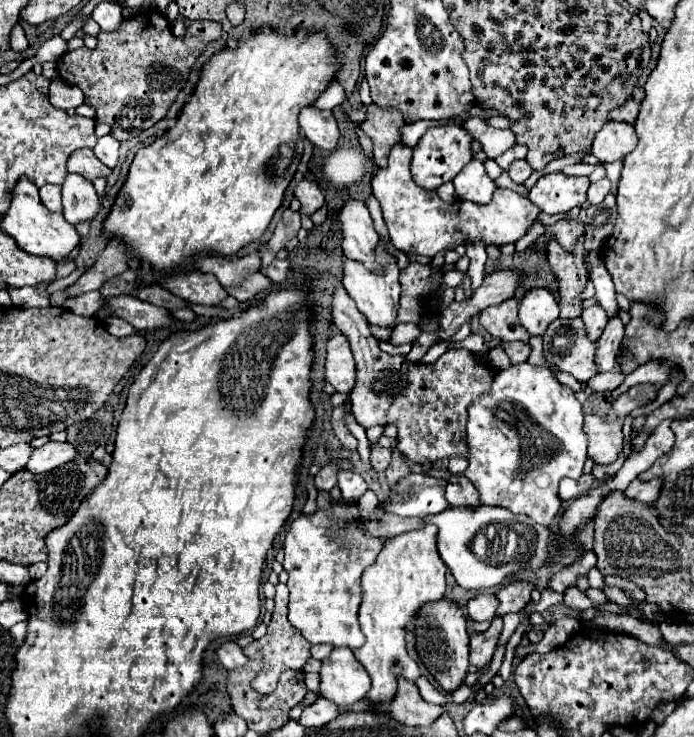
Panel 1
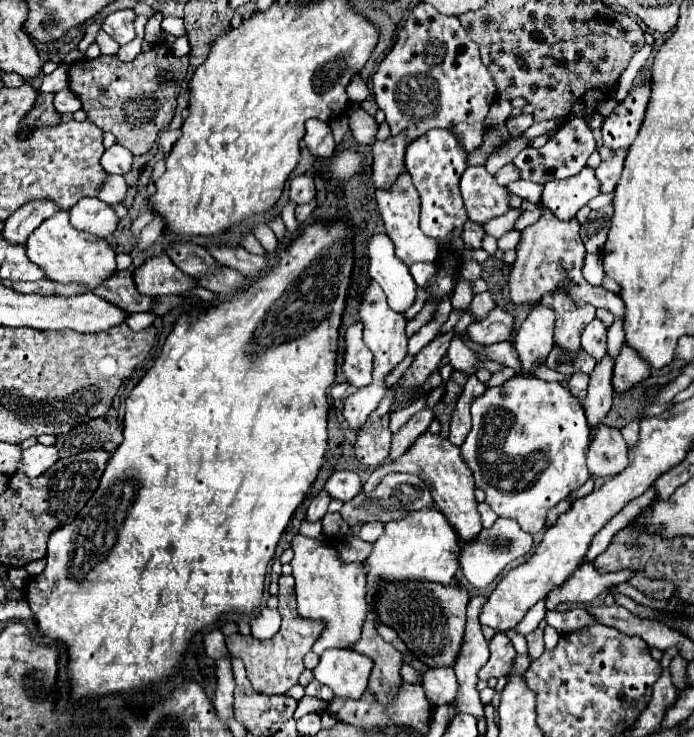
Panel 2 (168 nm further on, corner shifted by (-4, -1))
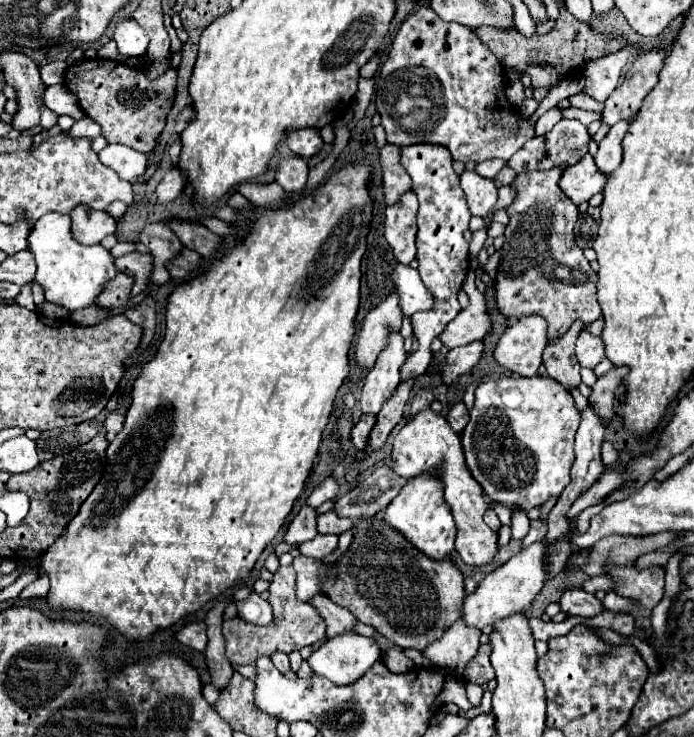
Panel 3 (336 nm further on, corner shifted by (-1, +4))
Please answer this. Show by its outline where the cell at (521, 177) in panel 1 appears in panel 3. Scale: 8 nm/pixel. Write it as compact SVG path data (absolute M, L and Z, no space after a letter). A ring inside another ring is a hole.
M489 159L489 161L483 161L475 167L475 171L479 171L483 177L489 177L489 179L495 179L497 173L505 167L507 163L503 159Z

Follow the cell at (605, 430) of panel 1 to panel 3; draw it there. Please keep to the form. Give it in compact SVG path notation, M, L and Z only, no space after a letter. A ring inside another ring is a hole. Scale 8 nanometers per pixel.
M605 441L603 447L601 447L601 459L603 459L603 465L615 463L617 457L619 457L619 453L617 453L617 449L613 447L613 443L611 443L611 441Z

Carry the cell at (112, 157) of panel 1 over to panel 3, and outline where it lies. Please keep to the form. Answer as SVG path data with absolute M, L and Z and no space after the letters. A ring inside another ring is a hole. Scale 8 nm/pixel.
M107 145L99 153L99 159L103 165L111 167L125 181L133 181L135 177L143 175L147 169L147 155L127 145Z

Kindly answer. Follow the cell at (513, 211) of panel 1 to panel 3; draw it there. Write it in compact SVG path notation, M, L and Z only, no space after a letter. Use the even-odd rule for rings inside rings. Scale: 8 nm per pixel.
M413 191L401 195L395 205L385 209L385 239L391 245L395 259L409 265L415 259L415 235L417 235L417 197Z

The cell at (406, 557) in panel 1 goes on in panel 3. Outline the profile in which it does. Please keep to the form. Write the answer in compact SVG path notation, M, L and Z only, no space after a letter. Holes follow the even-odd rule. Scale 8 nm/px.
M433 473L409 479L409 483L401 489L399 497L395 497L395 501L391 501L391 505L385 509L383 521L391 525L397 533L401 533L415 549L425 553L429 559L443 561L455 551L457 529L451 511L443 501L443 485L439 485Z

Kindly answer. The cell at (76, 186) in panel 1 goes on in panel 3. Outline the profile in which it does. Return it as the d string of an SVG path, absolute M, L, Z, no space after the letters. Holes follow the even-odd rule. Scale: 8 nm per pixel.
M77 205L71 211L71 219L73 219L71 233L83 245L101 243L105 235L111 235L117 229L117 221L107 211L91 209L87 205Z

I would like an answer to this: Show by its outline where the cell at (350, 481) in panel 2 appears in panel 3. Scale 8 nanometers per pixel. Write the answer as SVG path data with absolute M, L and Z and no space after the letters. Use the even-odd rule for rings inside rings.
M327 477L327 479L325 479L325 481L323 481L323 483L309 495L307 505L311 505L311 507L319 507L321 503L333 499L337 493L339 493L339 483L337 483L337 479L335 479L335 477Z

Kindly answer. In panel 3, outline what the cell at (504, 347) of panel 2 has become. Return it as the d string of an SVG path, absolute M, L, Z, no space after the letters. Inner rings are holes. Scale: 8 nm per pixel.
M473 341L469 345L463 345L463 347L455 347L447 353L447 361L441 369L441 377L443 377L443 383L449 385L451 381L455 381L459 375L471 371L479 359L483 357L485 353L485 343L483 341Z

